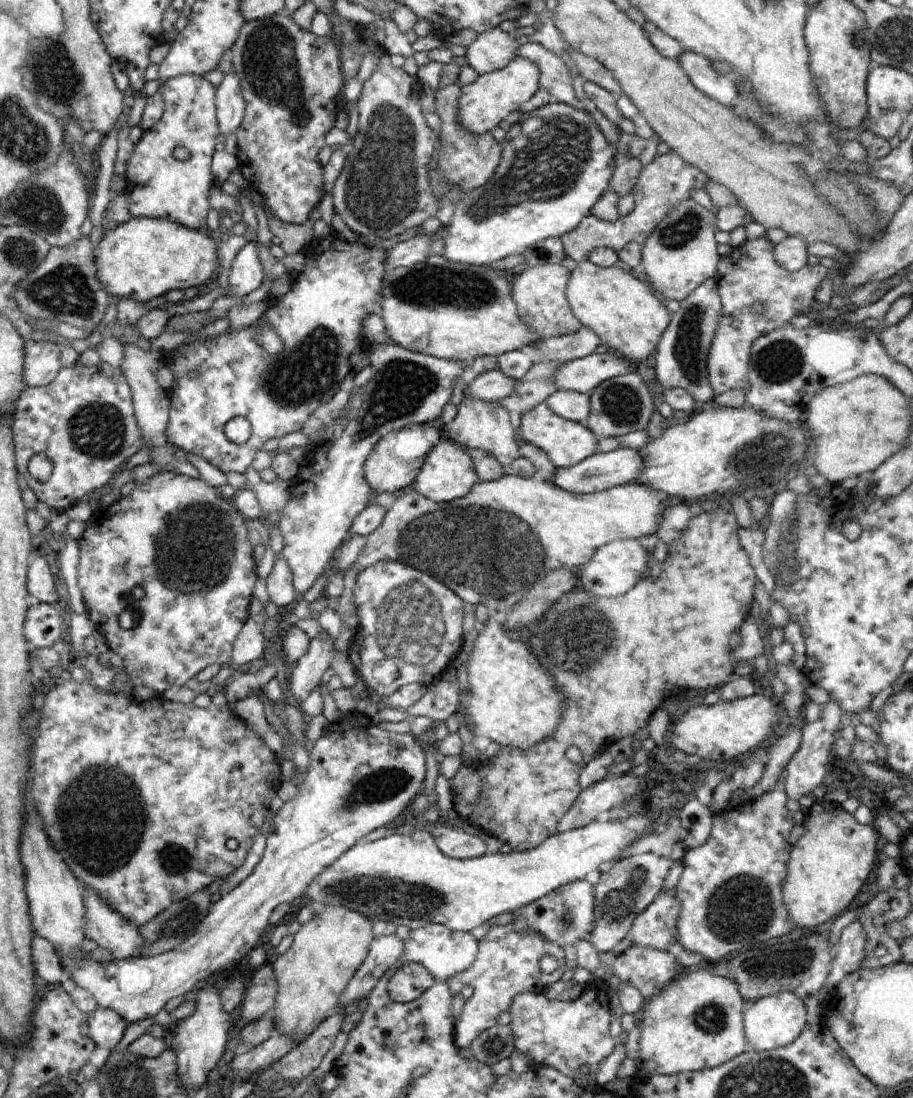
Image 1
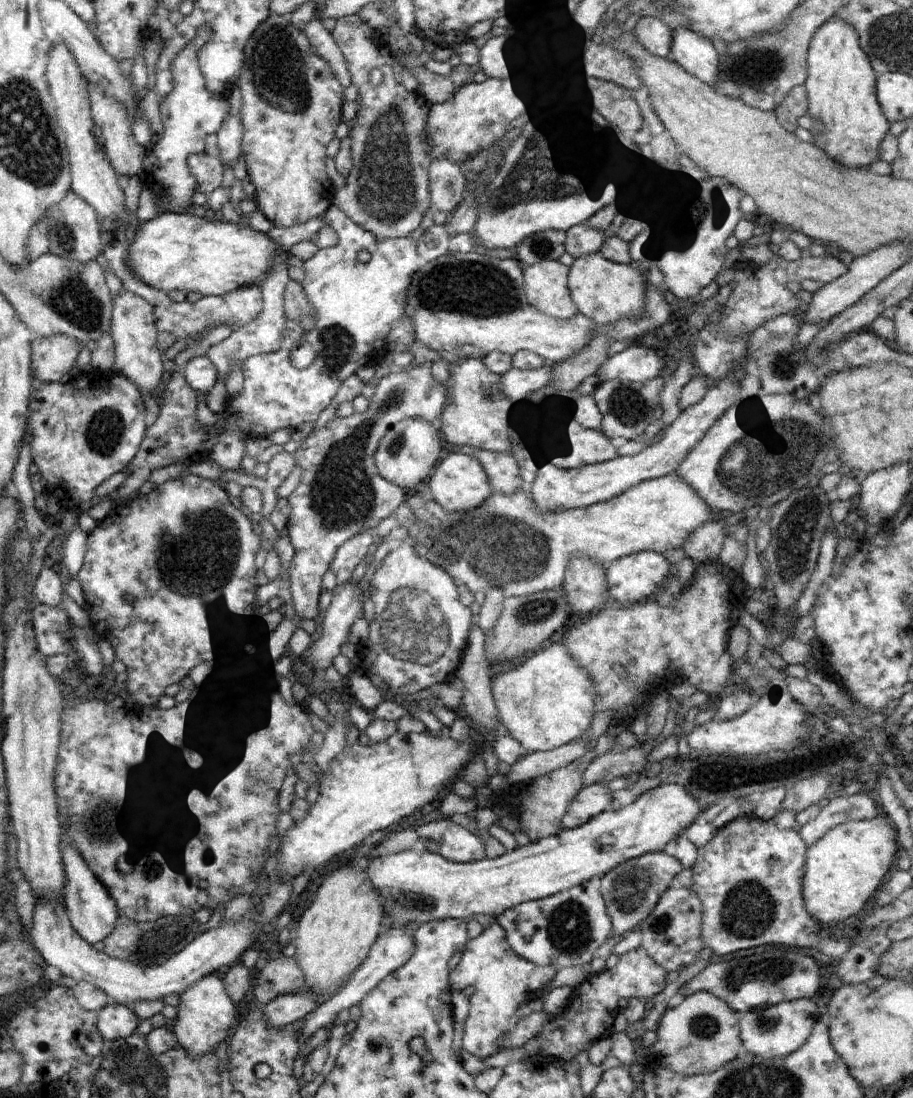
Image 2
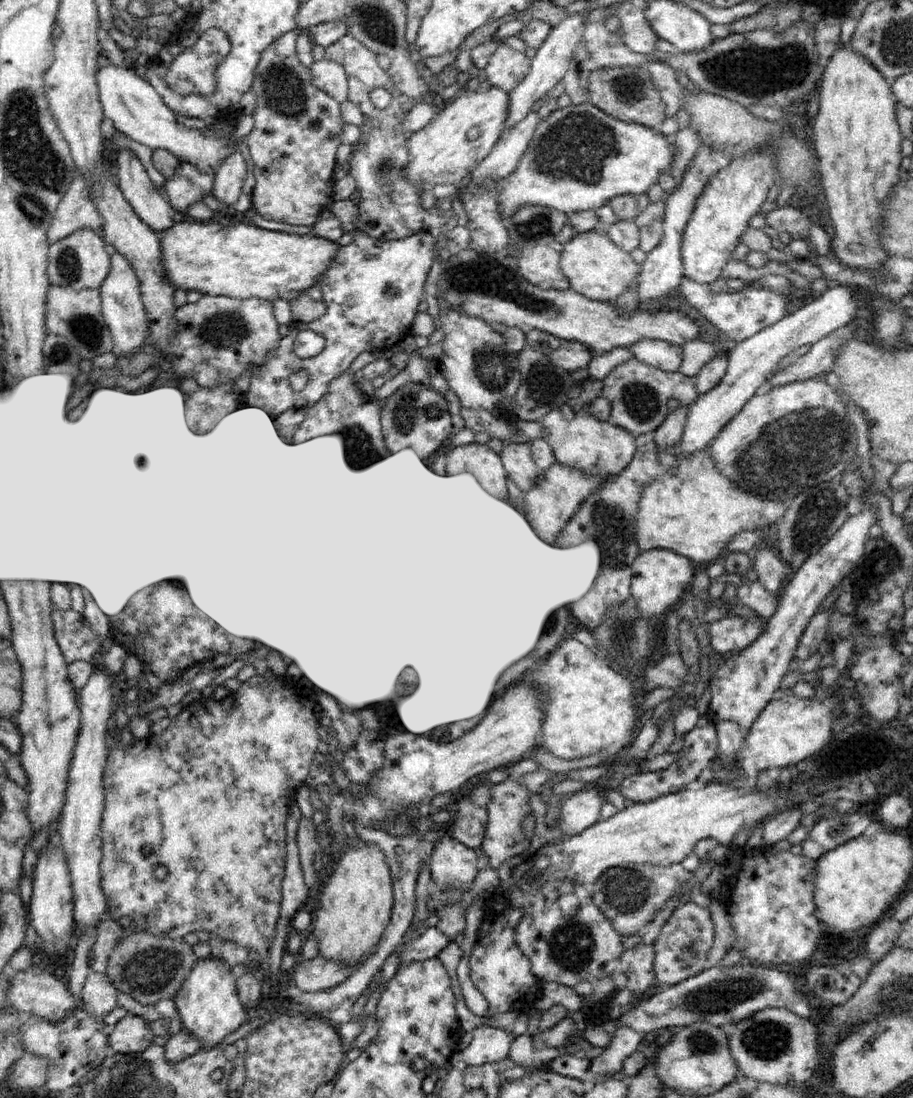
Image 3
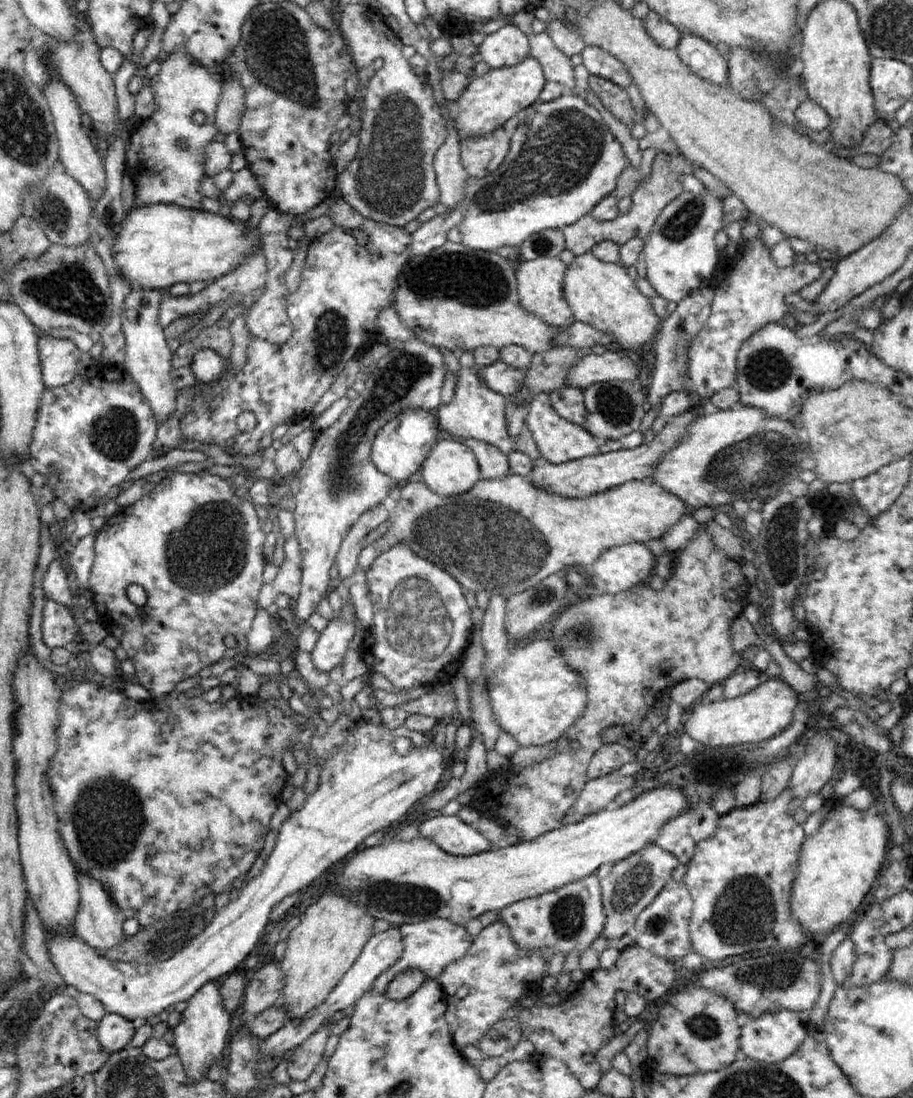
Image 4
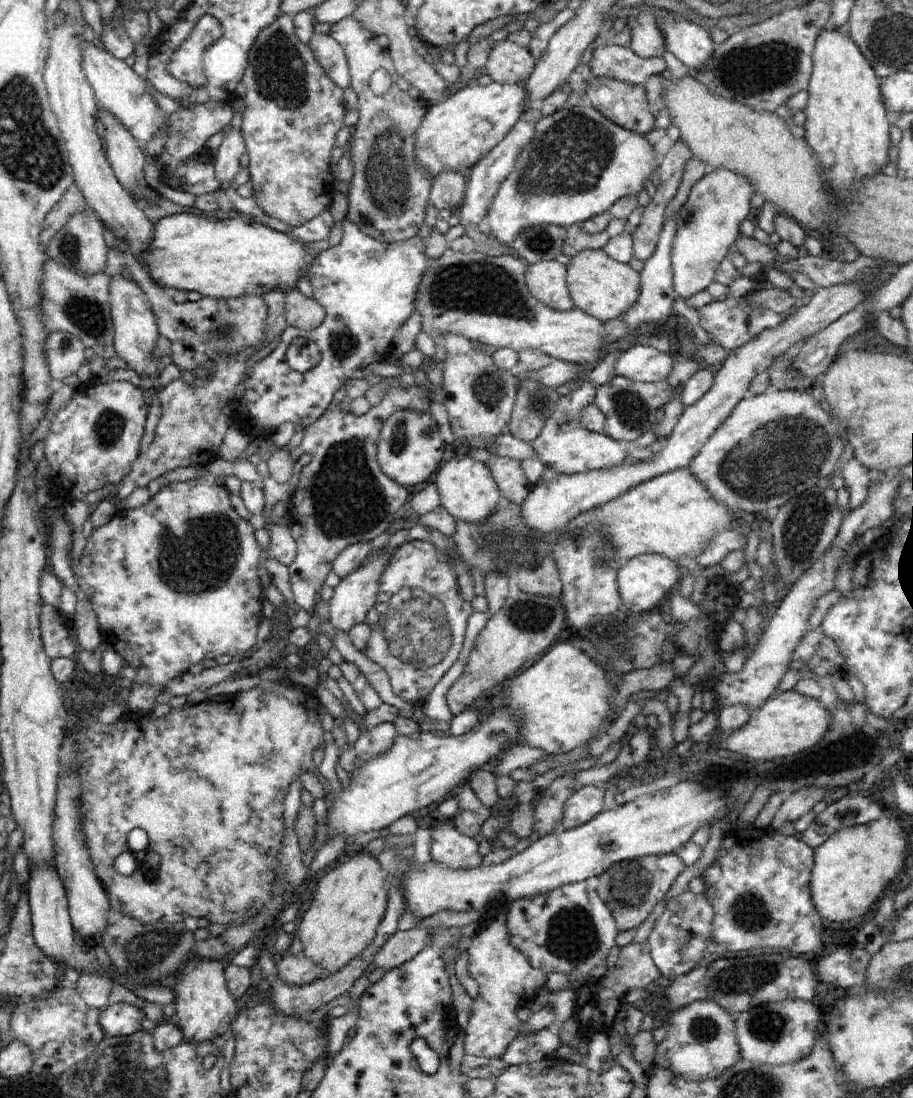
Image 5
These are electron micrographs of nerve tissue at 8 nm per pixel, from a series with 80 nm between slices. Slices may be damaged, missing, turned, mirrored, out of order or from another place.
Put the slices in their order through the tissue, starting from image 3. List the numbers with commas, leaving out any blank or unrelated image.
3, 5, 2, 4, 1

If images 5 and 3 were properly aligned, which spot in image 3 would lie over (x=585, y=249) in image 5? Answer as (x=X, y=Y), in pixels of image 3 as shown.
(x=583, y=238)

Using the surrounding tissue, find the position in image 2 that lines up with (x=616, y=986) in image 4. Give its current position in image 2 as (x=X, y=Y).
(x=616, y=988)

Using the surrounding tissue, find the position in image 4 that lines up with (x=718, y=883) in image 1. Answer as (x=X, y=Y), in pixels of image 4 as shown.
(x=719, y=882)

